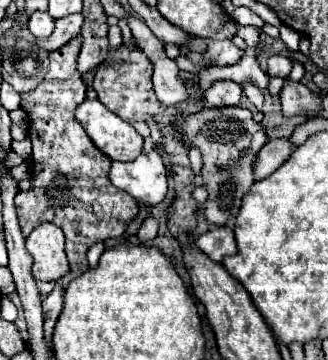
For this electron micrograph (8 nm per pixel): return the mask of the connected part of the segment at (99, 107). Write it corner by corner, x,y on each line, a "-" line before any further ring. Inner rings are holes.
100,100
82,102
74,114
94,146
110,160
136,160
142,152
144,138

